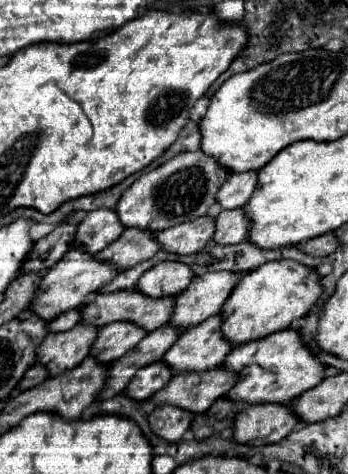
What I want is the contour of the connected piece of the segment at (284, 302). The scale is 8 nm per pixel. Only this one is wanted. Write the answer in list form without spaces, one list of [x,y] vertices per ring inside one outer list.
[[[293,260],[265,262],[261,268],[247,272],[245,280],[239,280],[235,284],[221,308],[223,338],[229,340],[233,346],[245,344],[299,322],[323,292],[319,280],[321,278],[315,274],[315,270],[305,268],[303,264],[297,264]]]

